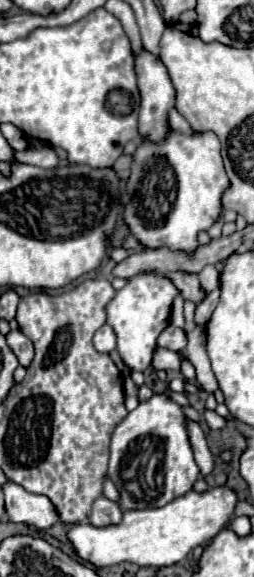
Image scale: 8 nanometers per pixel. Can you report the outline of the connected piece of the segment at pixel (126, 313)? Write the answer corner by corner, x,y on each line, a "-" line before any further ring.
141,273
131,277
107,305
107,323
115,329
117,351
129,369
145,371
151,365
155,339
159,337
159,331
163,331
163,327
167,327
169,323
171,303
177,293
179,291
167,277
157,273

